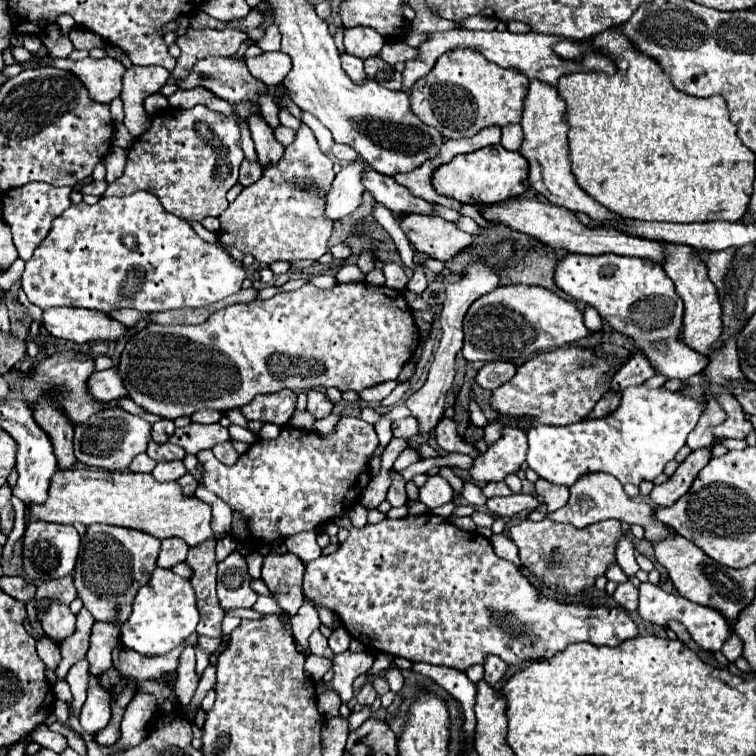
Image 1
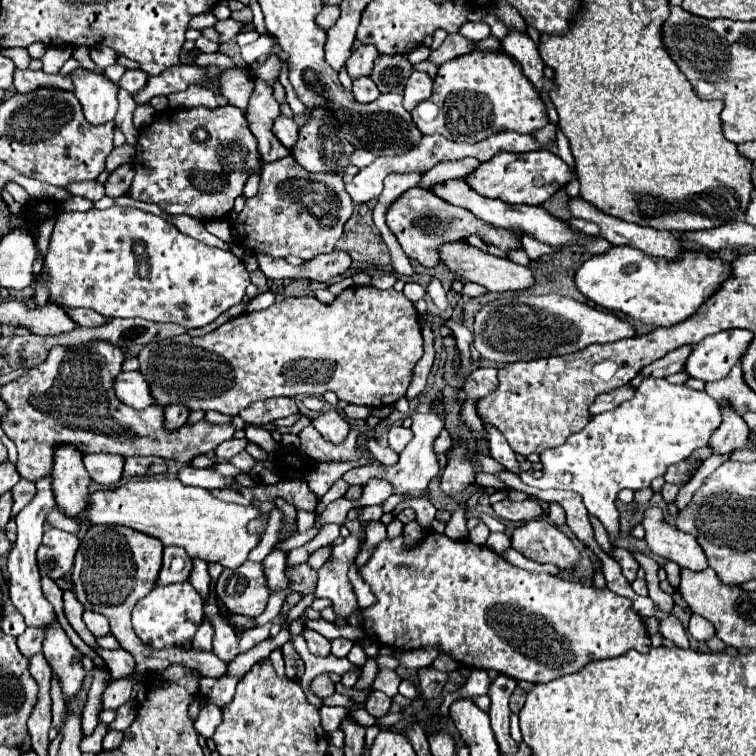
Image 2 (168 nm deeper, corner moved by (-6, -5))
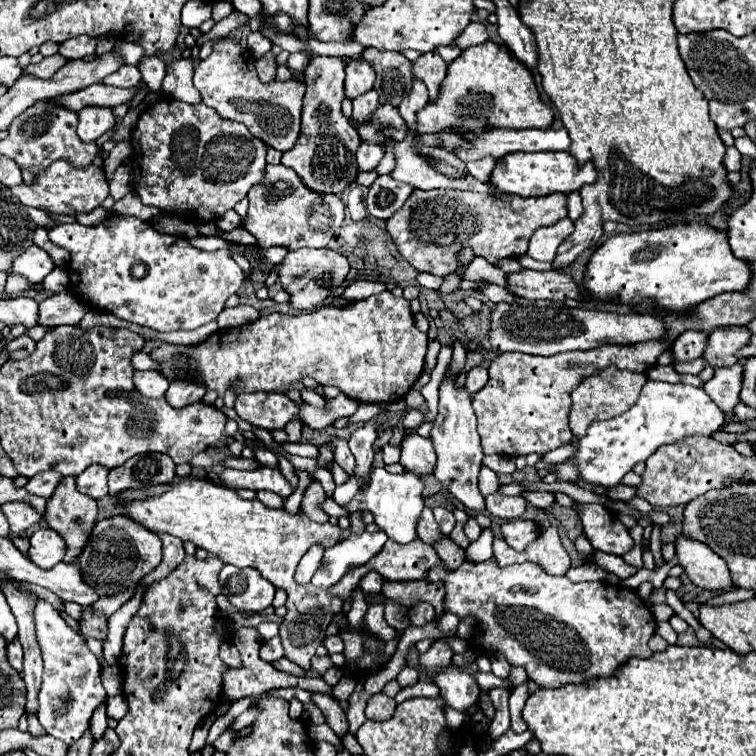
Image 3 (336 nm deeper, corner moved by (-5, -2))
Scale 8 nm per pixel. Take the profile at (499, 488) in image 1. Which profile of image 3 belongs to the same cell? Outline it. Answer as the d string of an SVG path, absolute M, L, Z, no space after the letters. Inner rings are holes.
M521 492L521 496L531 504L531 506L537 506L537 508L549 508L555 504L555 494L551 492Z

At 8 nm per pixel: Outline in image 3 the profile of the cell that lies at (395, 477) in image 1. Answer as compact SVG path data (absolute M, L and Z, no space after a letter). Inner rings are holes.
M425 508L425 510L421 512L419 524L417 524L417 536L419 536L423 542L427 542L427 544L433 544L433 542L441 536L439 526L437 526L437 522L435 522L435 518L433 518L431 508Z

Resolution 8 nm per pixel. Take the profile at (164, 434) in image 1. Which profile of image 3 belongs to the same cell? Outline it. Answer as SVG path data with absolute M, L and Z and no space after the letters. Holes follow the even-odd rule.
M171 382L169 390L165 392L165 400L173 406L173 408L185 408L187 404L195 404L195 402L201 402L205 390L199 388L197 384L191 384L191 382Z

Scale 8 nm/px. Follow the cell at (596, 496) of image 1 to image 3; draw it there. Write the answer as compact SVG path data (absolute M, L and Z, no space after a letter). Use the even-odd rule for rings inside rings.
M679 534L675 538L675 550L677 562L683 566L685 574L695 586L705 590L725 590L733 586L725 560L711 552L707 544Z

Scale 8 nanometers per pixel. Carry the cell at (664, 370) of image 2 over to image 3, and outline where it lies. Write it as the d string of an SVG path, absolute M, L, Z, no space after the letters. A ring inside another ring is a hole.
M687 330L673 342L673 362L695 360L703 354L707 344L707 334L699 330Z

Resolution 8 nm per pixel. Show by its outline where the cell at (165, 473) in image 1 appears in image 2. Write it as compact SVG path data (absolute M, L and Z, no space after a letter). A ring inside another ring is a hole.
M184 467L178 471L178 479L182 479L182 483L186 483L186 485L202 487L202 489L226 489L228 487L228 477L224 477L212 469Z

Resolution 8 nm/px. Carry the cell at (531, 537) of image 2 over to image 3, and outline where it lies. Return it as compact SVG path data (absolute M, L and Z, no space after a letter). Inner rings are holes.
M511 520L501 526L501 532L513 550L523 552L523 548L539 538L539 524L535 520Z

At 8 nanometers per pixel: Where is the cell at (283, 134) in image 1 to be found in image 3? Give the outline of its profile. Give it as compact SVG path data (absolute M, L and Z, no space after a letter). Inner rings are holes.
M221 38L215 44L209 58L197 64L193 82L203 96L203 102L219 112L219 116L235 122L243 122L249 132L263 140L267 146L277 148L279 152L289 150L297 136L301 124L301 104L305 86L289 80L289 82L271 82L261 84L255 72L255 58L249 50L235 44L231 38Z

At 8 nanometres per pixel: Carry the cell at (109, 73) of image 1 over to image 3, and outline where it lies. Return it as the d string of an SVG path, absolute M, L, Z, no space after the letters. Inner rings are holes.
M87 106L79 110L79 128L77 134L83 142L99 140L109 128L115 126L115 116L111 108Z

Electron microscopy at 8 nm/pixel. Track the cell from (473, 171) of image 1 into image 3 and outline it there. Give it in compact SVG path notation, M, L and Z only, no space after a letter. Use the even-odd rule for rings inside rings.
M513 152L501 156L491 172L489 184L495 188L497 194L511 194L511 196L547 196L555 192L575 192L583 184L595 184L597 172L591 162L585 166L577 166L575 158L569 152Z

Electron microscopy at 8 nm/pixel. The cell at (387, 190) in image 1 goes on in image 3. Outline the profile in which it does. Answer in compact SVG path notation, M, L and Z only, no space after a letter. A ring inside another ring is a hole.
M413 190L403 208L387 220L387 232L391 234L401 256L419 272L431 272L435 276L447 276L457 268L455 252L463 246L475 250L475 256L485 256L491 264L505 256L521 256L527 252L527 242L531 234L541 226L551 226L567 216L567 196L551 194L539 198L519 198L519 196L483 196L463 190Z

